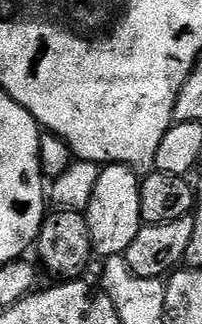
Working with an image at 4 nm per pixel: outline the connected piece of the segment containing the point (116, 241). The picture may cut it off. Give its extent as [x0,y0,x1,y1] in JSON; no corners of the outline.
[83,164,143,257]

